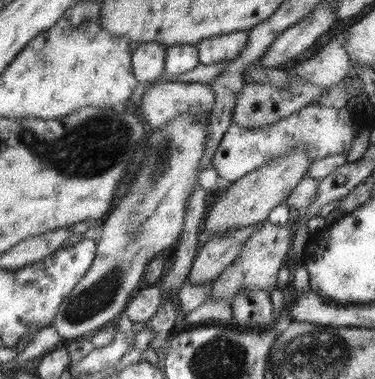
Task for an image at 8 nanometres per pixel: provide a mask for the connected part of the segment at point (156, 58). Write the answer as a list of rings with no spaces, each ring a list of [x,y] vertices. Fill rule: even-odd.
[[[158,42],[141,43],[132,53],[131,66],[133,75],[144,86],[147,82],[158,81],[164,75],[164,58],[166,55],[164,44]]]

